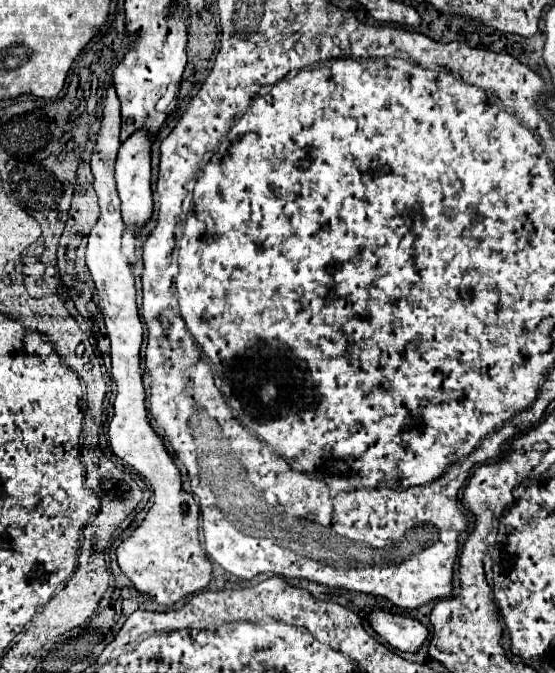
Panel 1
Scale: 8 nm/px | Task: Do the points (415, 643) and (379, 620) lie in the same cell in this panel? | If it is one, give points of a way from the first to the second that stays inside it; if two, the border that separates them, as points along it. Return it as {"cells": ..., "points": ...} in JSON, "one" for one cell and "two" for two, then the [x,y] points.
{"cells":"one","points":[[398,636]]}

